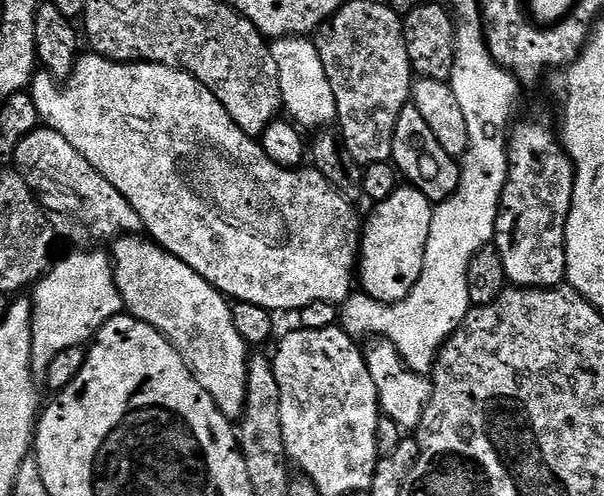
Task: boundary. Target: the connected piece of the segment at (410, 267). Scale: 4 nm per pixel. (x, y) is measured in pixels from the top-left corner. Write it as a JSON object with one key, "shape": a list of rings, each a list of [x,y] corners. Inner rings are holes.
{"shape":[[[401,185],[397,190],[385,197],[385,201],[374,204],[370,208],[371,216],[366,216],[361,227],[361,242],[359,244],[359,262],[357,264],[357,283],[362,294],[373,297],[378,303],[399,303],[417,285],[421,277],[421,269],[425,265],[425,245],[429,241],[429,225],[435,212],[433,205],[416,187]]]}

